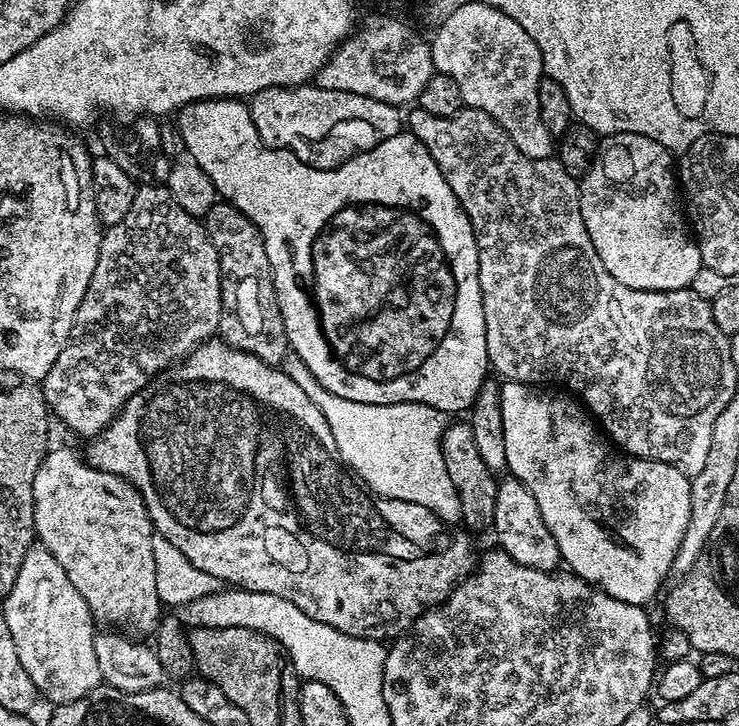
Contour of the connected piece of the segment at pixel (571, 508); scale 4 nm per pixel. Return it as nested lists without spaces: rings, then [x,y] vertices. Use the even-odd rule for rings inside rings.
[[[508,382],[503,385],[500,395],[500,408],[507,467],[512,468],[510,472],[513,477],[519,479],[521,483],[527,484],[533,498],[537,500],[538,510],[541,512],[541,521],[548,527],[551,543],[556,545],[559,559],[564,564],[565,562],[568,563],[565,565],[571,571],[582,577],[583,580],[588,581],[589,584],[601,588],[606,594],[610,594],[622,602],[641,606],[647,605],[647,600],[659,590],[660,583],[667,578],[668,571],[671,570],[672,563],[676,560],[676,555],[681,555],[684,536],[688,533],[688,523],[691,521],[690,490],[692,489],[692,481],[678,470],[674,470],[674,466],[670,466],[666,462],[641,460],[639,456],[625,454],[619,447],[613,446],[609,437],[585,415],[586,409],[579,399],[568,394],[559,396],[556,392],[559,391],[545,390],[543,387],[531,384]]]

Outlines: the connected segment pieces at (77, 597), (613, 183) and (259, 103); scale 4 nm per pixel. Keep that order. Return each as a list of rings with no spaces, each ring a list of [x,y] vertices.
[[[33,546],[29,549],[18,572],[17,582],[13,590],[2,602],[4,620],[10,632],[10,638],[14,638],[14,646],[18,650],[18,658],[30,674],[37,693],[48,700],[53,700],[53,705],[69,704],[75,700],[81,700],[83,696],[97,691],[102,684],[102,660],[96,655],[97,641],[92,638],[94,624],[87,615],[75,616],[72,612],[64,612],[60,616],[60,608],[84,608],[84,599],[78,590],[66,578],[66,570],[58,566],[54,554],[50,554],[43,546]]]
[[[623,132],[603,137],[596,155],[592,157],[592,165],[579,185],[580,213],[590,234],[590,242],[594,242],[594,250],[598,258],[602,258],[602,266],[606,266],[606,270],[610,270],[610,274],[614,274],[622,286],[647,292],[669,292],[691,285],[702,267],[700,248],[678,199],[678,176],[674,171],[673,153],[654,142],[654,138],[646,138],[642,134]]]
[[[312,82],[264,88],[251,97],[250,111],[254,126],[265,144],[274,148],[288,149],[311,168],[338,168],[347,160],[359,156],[361,152],[368,152],[374,146],[378,146],[386,138],[397,136],[402,130],[402,112],[397,105],[366,98],[362,94],[317,88]]]

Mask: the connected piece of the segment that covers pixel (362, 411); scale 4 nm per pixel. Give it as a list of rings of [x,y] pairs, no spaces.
[[[295,358],[287,361],[286,371],[290,378],[294,378],[294,382],[298,382],[298,386],[302,386],[306,398],[310,398],[310,402],[314,402],[318,410],[322,410],[334,434],[336,452],[369,492],[377,497],[385,496],[388,500],[401,500],[401,505],[404,506],[426,506],[426,510],[434,513],[445,525],[461,523],[458,490],[448,473],[448,463],[444,460],[444,433],[450,424],[445,413],[428,404],[367,404],[338,398],[338,394],[332,394],[330,390],[323,388]]]

